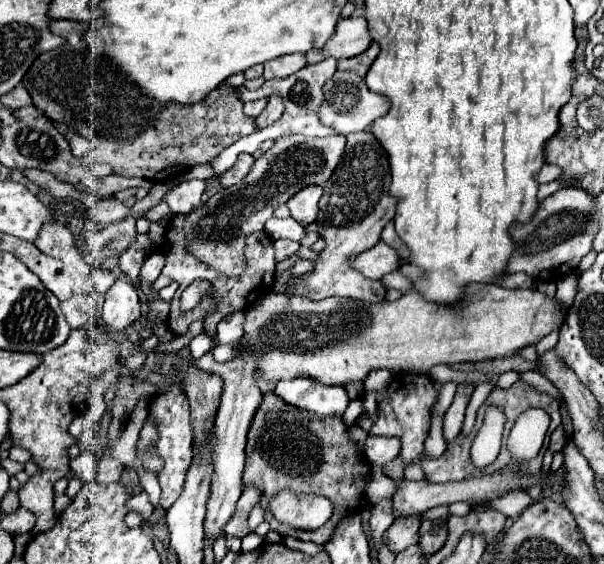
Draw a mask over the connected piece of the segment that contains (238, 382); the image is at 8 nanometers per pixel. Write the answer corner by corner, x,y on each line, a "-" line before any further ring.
204,354
198,362
198,368
206,368
208,372
220,374
224,378
224,392
222,392
222,402
216,414
216,424
214,424
214,452
212,452
212,464
214,464
214,474
212,474
212,484
210,484
210,498
208,498
208,514
204,520
206,534
212,536
222,536
226,522
232,518
236,502
242,494
242,470
244,470
244,446
246,446
246,434
250,428
250,422
256,414
256,410
262,404
262,392
256,386
256,362
250,358
250,354
238,354
234,360
218,364
214,362
212,354

